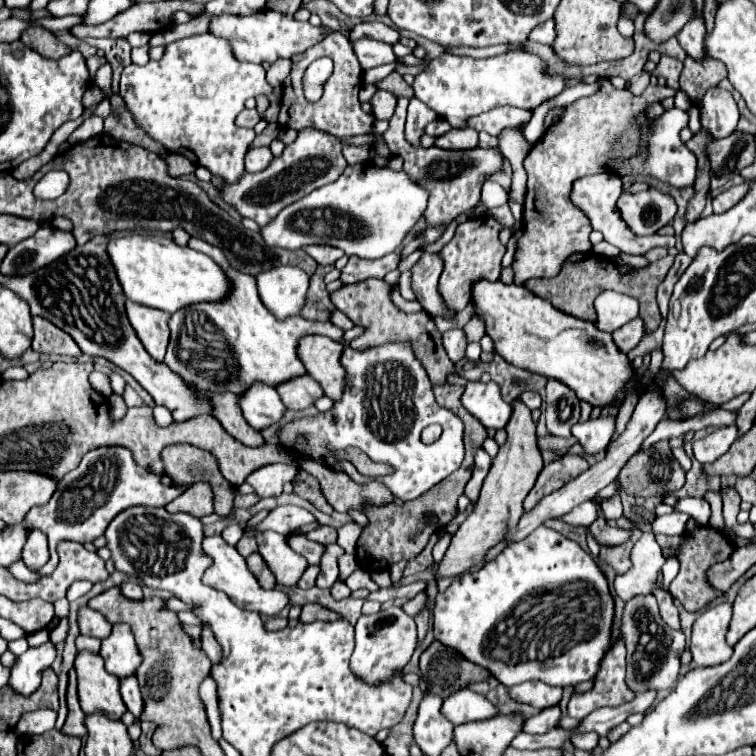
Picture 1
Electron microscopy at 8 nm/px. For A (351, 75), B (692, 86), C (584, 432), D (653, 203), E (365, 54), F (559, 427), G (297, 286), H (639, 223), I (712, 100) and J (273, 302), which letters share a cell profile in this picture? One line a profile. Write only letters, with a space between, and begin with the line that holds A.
A
B
C
D H
E
F
G J
I

